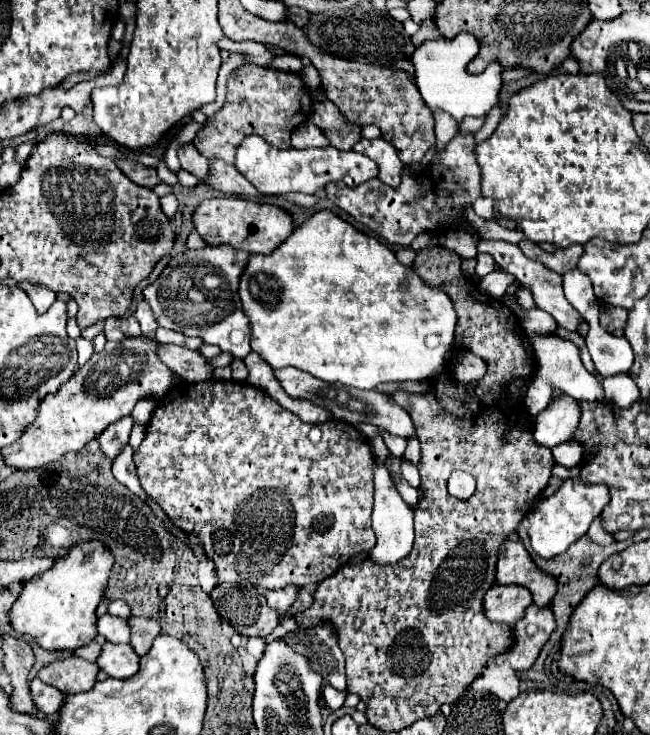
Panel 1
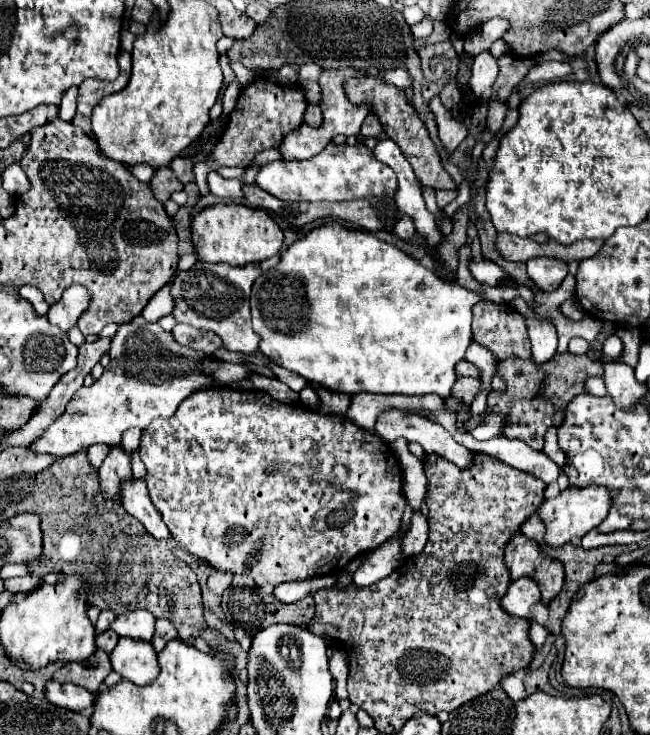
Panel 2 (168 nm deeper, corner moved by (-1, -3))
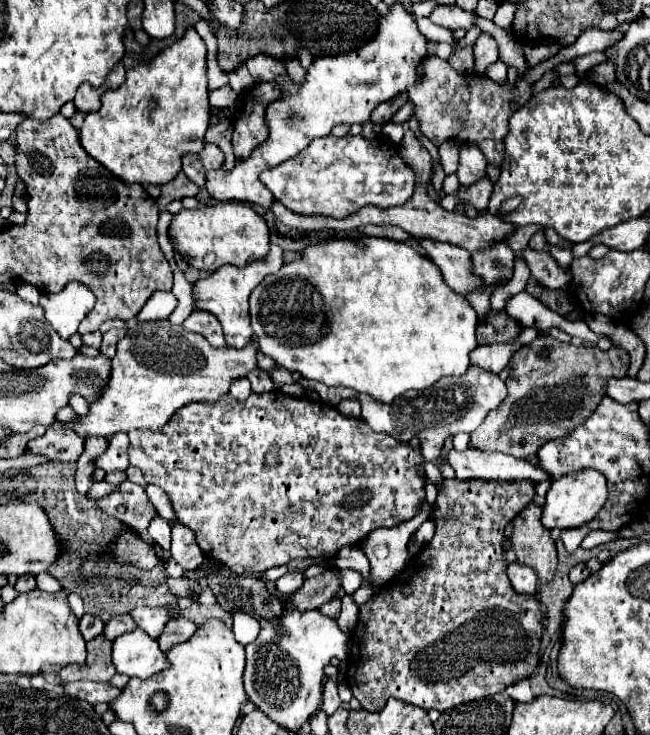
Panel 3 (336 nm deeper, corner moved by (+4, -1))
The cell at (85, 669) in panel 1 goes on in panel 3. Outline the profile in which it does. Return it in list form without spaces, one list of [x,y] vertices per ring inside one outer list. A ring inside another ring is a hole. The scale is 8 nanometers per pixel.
[[[99,635],[87,643],[87,663],[83,665],[67,665],[63,671],[59,671],[59,677],[63,681],[109,681],[117,671],[111,661],[111,647],[113,641],[109,641],[105,635]]]

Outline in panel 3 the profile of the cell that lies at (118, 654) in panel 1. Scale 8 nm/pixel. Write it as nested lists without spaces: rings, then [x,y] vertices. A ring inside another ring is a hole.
[[[135,629],[113,641],[113,663],[117,673],[147,679],[167,667],[167,655],[145,631]]]

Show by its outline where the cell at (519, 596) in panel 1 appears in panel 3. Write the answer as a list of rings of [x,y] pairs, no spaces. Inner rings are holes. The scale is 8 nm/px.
[[[511,563],[507,567],[507,577],[513,585],[513,589],[517,593],[527,593],[527,595],[533,595],[537,591],[537,575],[531,567],[527,565],[521,565],[521,563]]]

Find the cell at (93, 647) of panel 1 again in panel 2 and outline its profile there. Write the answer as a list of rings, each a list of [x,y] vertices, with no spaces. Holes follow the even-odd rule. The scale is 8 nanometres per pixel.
[[[110,629],[96,635],[96,647],[104,649],[106,653],[110,653],[116,647],[116,643],[118,643],[118,635],[114,631],[110,631]]]

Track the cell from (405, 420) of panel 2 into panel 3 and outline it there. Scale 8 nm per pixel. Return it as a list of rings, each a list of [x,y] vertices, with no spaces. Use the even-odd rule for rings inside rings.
[[[473,447],[465,451],[449,451],[449,465],[455,469],[461,481],[483,479],[483,481],[547,481],[547,471],[531,465],[525,459],[515,459],[503,453],[485,453]]]

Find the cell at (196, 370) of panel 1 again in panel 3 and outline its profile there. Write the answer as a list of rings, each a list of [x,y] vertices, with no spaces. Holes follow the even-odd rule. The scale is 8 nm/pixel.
[[[261,369],[251,371],[251,373],[247,375],[247,379],[251,381],[253,393],[267,393],[267,391],[273,391],[273,381],[271,381],[271,377],[269,377],[265,371],[261,371]]]

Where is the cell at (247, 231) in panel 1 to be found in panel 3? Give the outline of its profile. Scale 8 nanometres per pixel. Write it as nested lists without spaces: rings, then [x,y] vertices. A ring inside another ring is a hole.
[[[217,203],[217,205],[205,205],[199,209],[183,209],[177,215],[173,215],[169,223],[169,237],[173,239],[175,251],[187,261],[187,265],[195,267],[203,273],[213,273],[223,265],[235,265],[245,267],[253,261],[259,261],[269,251],[269,227],[263,221],[259,213],[255,213],[249,205],[243,203]]]

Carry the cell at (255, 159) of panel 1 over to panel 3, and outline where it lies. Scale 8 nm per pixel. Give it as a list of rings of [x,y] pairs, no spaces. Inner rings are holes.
[[[345,135],[345,137],[319,137],[313,139],[311,145],[297,157],[267,169],[261,173],[261,181],[265,187],[275,195],[279,203],[283,203],[289,211],[299,213],[299,215],[323,215],[323,217],[333,217],[333,219],[345,219],[359,211],[361,207],[375,205],[379,209],[403,205],[415,191],[417,185],[417,175],[399,155],[399,147],[389,143],[383,137],[377,139],[365,139],[363,135]]]

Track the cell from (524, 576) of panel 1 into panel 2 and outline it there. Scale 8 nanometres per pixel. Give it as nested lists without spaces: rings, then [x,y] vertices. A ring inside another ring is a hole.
[[[522,533],[514,535],[508,543],[504,563],[510,571],[512,581],[518,577],[530,577],[538,583],[542,591],[540,601],[544,605],[548,605],[564,585],[564,567],[560,565],[560,561],[548,559],[544,553],[540,553],[536,541],[524,537]]]

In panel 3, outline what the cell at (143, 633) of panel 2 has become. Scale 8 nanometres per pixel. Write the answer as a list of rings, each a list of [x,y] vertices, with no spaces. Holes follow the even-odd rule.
[[[175,605],[171,607],[137,607],[131,611],[131,617],[135,619],[137,627],[143,629],[149,637],[157,639],[163,633],[163,627],[173,619]]]

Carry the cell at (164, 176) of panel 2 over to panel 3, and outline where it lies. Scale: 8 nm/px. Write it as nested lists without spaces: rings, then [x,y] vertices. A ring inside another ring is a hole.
[[[179,173],[171,183],[161,187],[161,197],[157,199],[159,209],[165,209],[173,199],[183,199],[183,197],[195,197],[199,193],[199,187],[191,183],[185,173]]]

